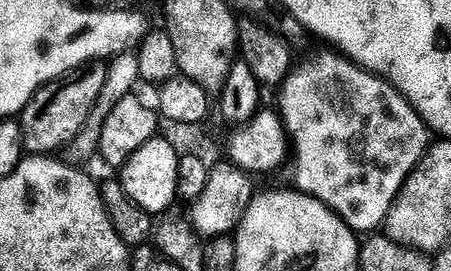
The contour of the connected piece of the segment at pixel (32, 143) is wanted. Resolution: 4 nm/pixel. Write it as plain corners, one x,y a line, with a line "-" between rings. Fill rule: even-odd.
97,60
72,70
63,78
55,78
38,91
18,118
22,146
32,156
52,156
63,146
77,141
84,133
84,125
92,115
96,101
100,99
102,88
106,84
108,67

